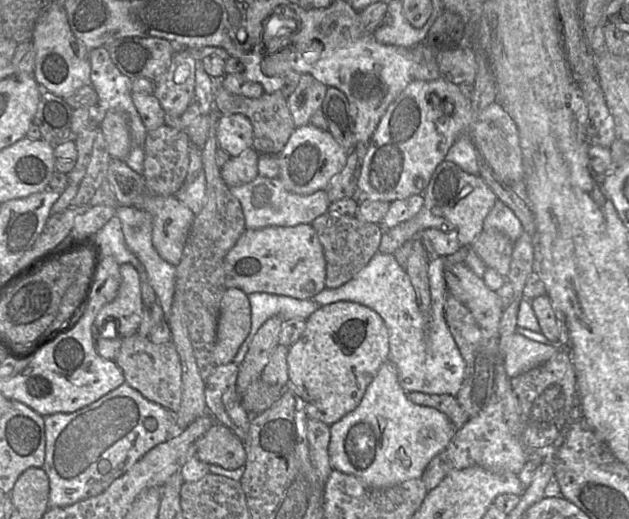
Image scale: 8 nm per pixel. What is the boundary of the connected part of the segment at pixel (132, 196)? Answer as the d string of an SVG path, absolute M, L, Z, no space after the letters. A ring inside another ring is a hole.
M112 158L107 180L110 183L119 205L134 207L149 213L152 217L152 244L159 256L173 266L177 266L194 221L194 213L175 195L161 196L150 193L142 175L134 172L125 161Z

